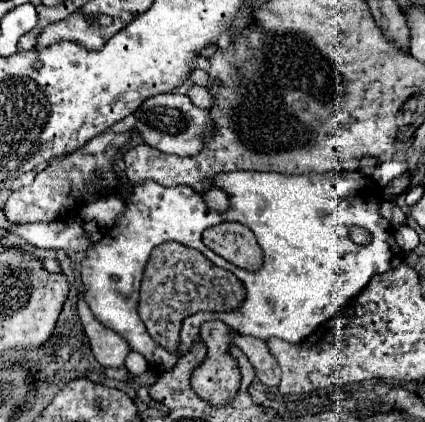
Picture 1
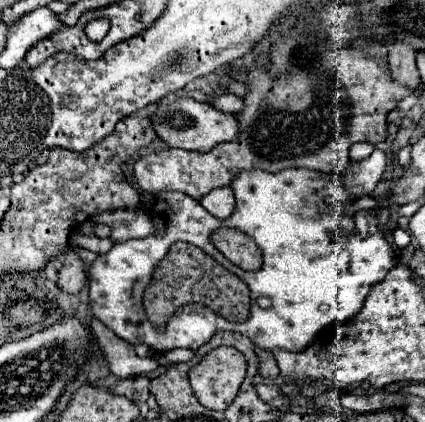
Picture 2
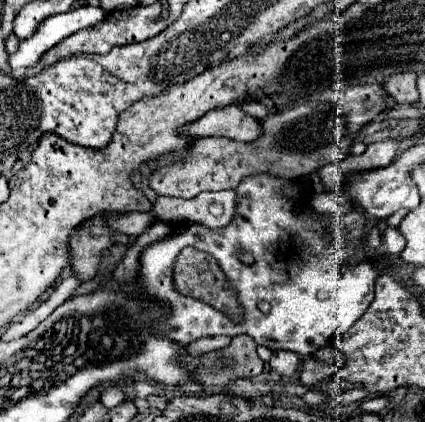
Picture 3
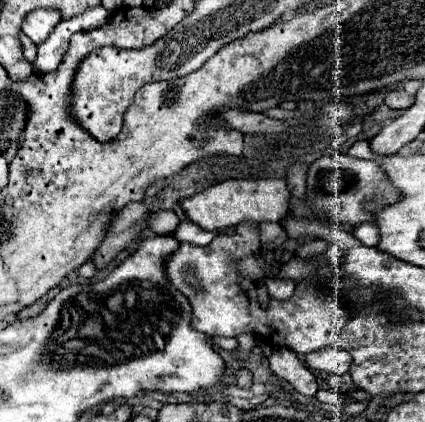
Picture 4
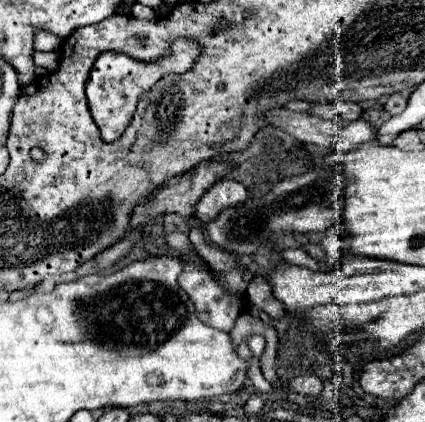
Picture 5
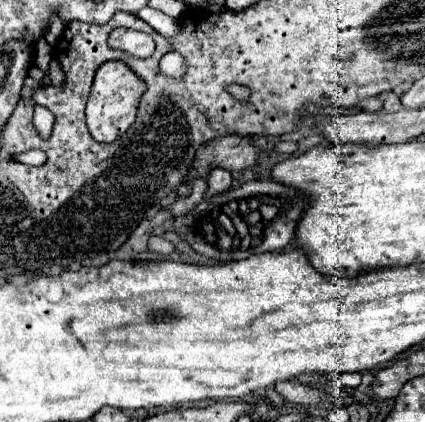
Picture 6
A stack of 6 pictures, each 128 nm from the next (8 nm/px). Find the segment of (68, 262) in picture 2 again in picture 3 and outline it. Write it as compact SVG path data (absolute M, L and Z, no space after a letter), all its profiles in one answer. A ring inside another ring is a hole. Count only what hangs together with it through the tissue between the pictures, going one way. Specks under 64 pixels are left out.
M98 214L92 220L86 220L76 232L70 236L70 268L80 282L88 282L96 276L100 266L100 254L112 246L110 234L118 240L118 244L126 244L126 236L112 232L106 226L106 214Z

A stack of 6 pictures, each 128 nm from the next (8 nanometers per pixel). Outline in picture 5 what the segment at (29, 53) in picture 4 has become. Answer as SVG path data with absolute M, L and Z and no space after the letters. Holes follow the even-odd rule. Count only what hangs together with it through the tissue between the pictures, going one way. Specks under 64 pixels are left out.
M34 52L34 54L32 54L32 58L34 58L34 64L36 64L36 66L50 68L50 72L54 72L54 70L58 68L56 54L54 54L54 52Z

